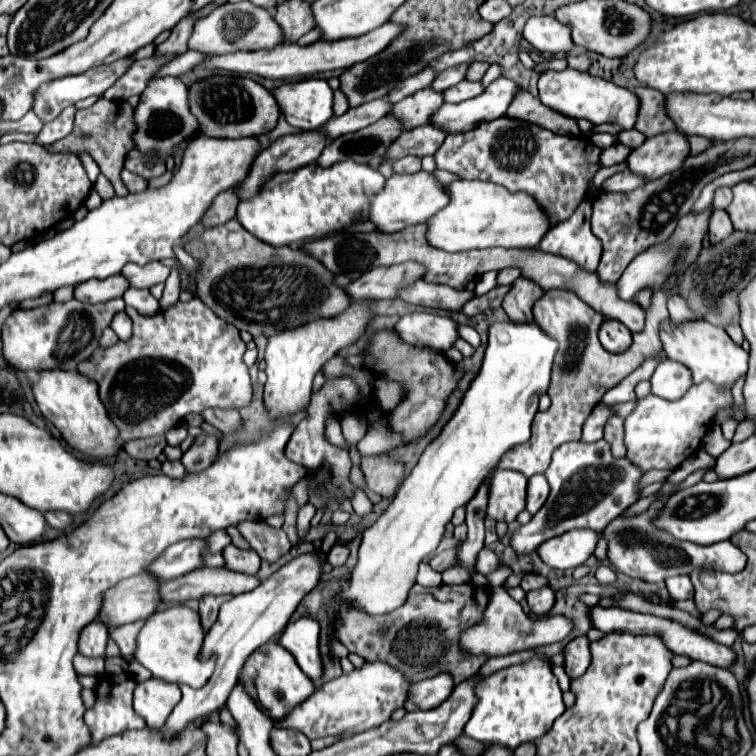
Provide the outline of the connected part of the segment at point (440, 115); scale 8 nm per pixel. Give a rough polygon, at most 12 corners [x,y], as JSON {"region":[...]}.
{"region":[[499,76],[477,98],[443,104],[433,124],[467,132],[503,116],[517,94]]}

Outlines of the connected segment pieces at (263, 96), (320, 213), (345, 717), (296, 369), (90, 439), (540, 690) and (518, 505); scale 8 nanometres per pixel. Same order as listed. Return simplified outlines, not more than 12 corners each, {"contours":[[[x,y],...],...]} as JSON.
{"contours":[[[239,74],[189,86],[199,132],[259,136],[281,112],[273,94]],[[353,160],[275,174],[237,220],[295,246],[369,220],[385,178]],[[367,662],[319,686],[275,728],[345,740],[403,708],[409,682]],[[369,300],[269,338],[263,404],[305,412],[315,374],[365,332]],[[39,372],[41,414],[91,458],[119,452],[97,384],[79,372]],[[549,660],[477,684],[465,734],[515,750],[565,712]],[[497,468],[487,518],[515,522],[525,510],[527,478]]]}

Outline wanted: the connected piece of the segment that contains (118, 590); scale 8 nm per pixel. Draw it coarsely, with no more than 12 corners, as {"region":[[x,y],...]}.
{"region":[[147,572],[105,592],[97,620],[121,626],[149,618],[161,604]]}

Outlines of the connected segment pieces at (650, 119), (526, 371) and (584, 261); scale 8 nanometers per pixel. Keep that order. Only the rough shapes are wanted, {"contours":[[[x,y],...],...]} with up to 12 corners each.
{"contours":[[[649,86],[633,90],[641,98],[635,128],[647,138],[673,130],[665,96]],[[491,324],[481,374],[363,532],[341,614],[401,606],[453,512],[529,440],[557,342]],[[591,200],[553,226],[539,248],[595,272],[601,240],[593,236]]]}

